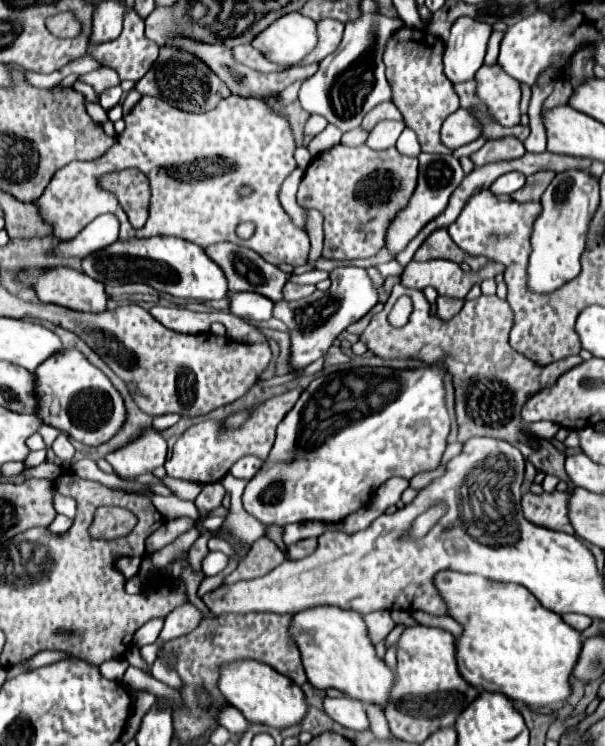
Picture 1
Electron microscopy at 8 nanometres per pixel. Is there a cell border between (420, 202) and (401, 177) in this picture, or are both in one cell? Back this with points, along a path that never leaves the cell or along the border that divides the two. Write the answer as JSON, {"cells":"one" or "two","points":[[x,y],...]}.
{"cells":"two","points":[[389,226],[389,221],[393,218],[393,215],[396,215],[396,212],[406,207],[408,200],[410,200],[416,189],[419,174],[417,157]]}

